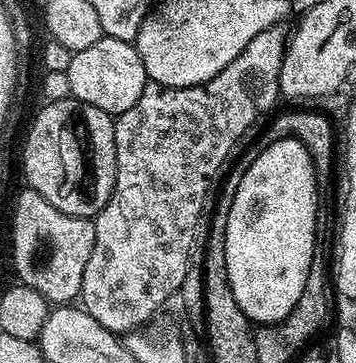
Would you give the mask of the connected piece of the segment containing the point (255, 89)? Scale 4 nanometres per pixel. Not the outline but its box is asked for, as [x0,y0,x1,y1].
[80,25,288,337]

